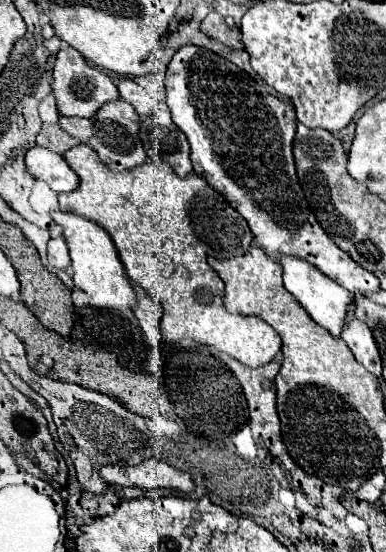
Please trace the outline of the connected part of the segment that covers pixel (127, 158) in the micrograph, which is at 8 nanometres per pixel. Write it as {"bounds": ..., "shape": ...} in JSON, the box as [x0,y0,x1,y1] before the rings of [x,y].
{"bounds":[59,100,145,170],"shape":[[[115,100],[103,104],[103,108],[95,114],[95,118],[59,118],[59,124],[65,132],[79,138],[83,144],[91,144],[99,158],[111,168],[111,170],[129,170],[145,162],[145,150],[139,140],[139,116],[135,114],[133,106],[125,100]]]}

